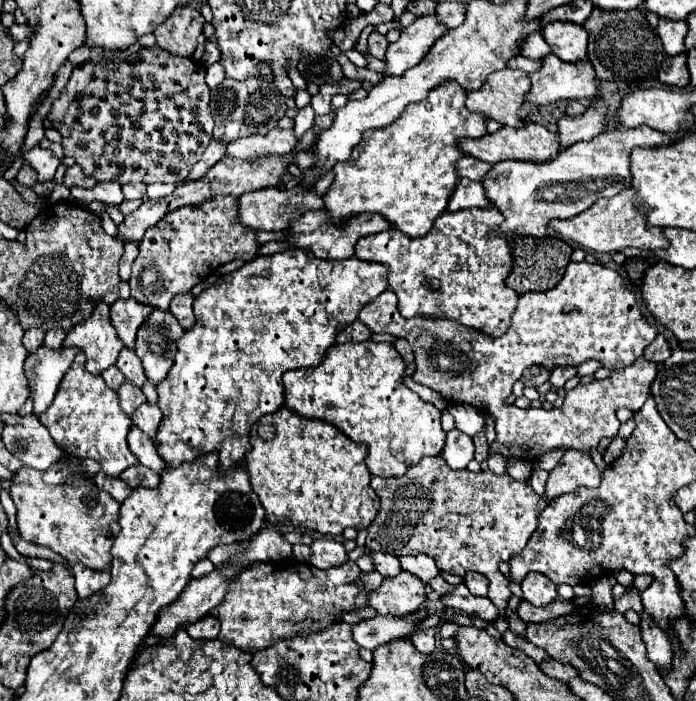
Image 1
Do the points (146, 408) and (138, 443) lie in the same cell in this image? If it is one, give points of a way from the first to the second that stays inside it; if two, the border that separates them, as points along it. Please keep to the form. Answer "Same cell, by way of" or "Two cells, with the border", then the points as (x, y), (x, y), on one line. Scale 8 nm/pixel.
Two cells, with the border (134, 424), (137, 425), (137, 427), (139, 427), (141, 431), (144, 431), (148, 435), (148, 438), (150, 438), (150, 440), (155, 440)

